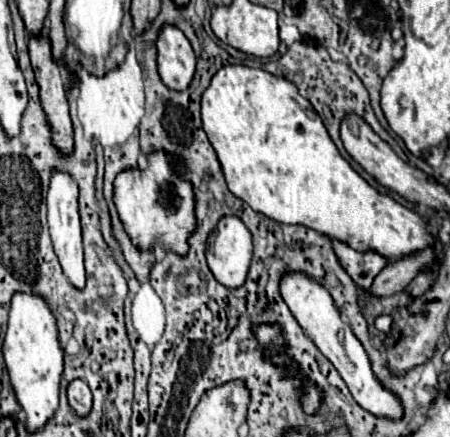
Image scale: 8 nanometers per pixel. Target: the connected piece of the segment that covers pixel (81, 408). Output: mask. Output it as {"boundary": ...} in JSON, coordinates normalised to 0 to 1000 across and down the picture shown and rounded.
{"boundary":[[[162,867],[149,886],[153,927],[171,941],[171,950],[193,950],[202,941],[202,890],[184,867]]]}

